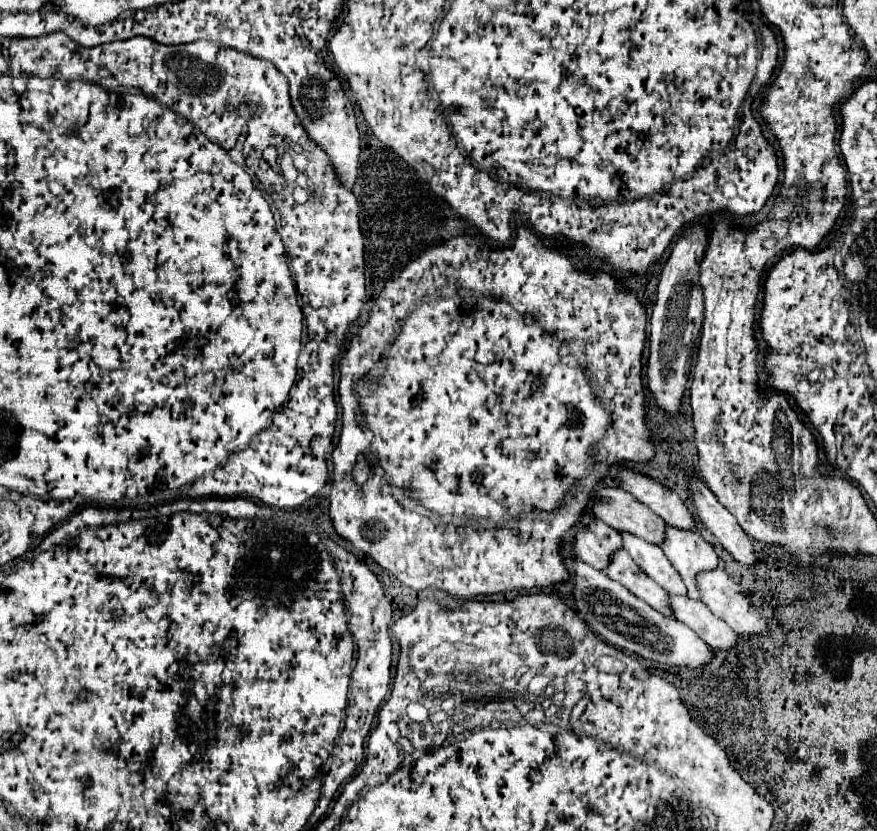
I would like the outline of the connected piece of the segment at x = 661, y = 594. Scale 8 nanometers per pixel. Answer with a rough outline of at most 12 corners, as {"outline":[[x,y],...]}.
{"outline":[[626,550],[604,572],[654,610],[674,618],[670,594]]}

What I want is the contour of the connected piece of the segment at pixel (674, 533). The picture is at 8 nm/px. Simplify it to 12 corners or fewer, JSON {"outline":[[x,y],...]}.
{"outline":[[666,528],[662,550],[680,572],[688,596],[696,578],[718,566],[698,532]]}

